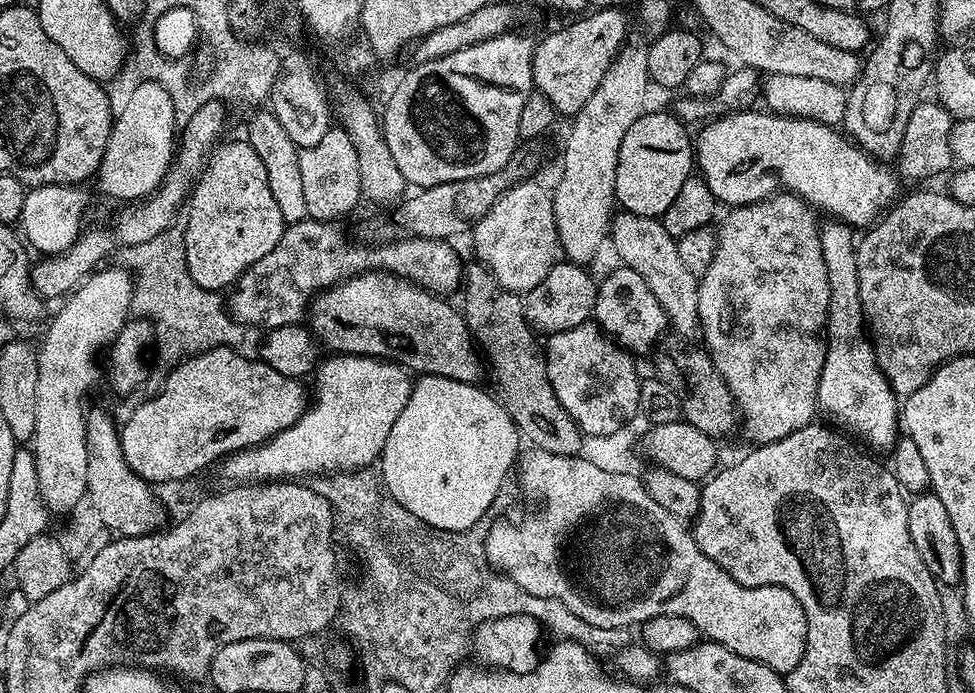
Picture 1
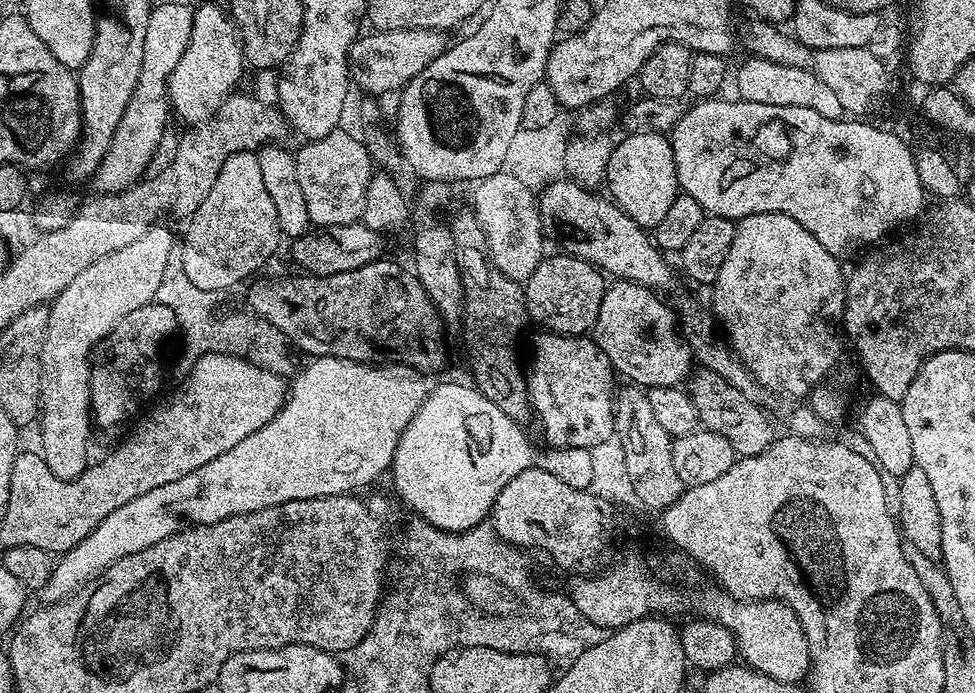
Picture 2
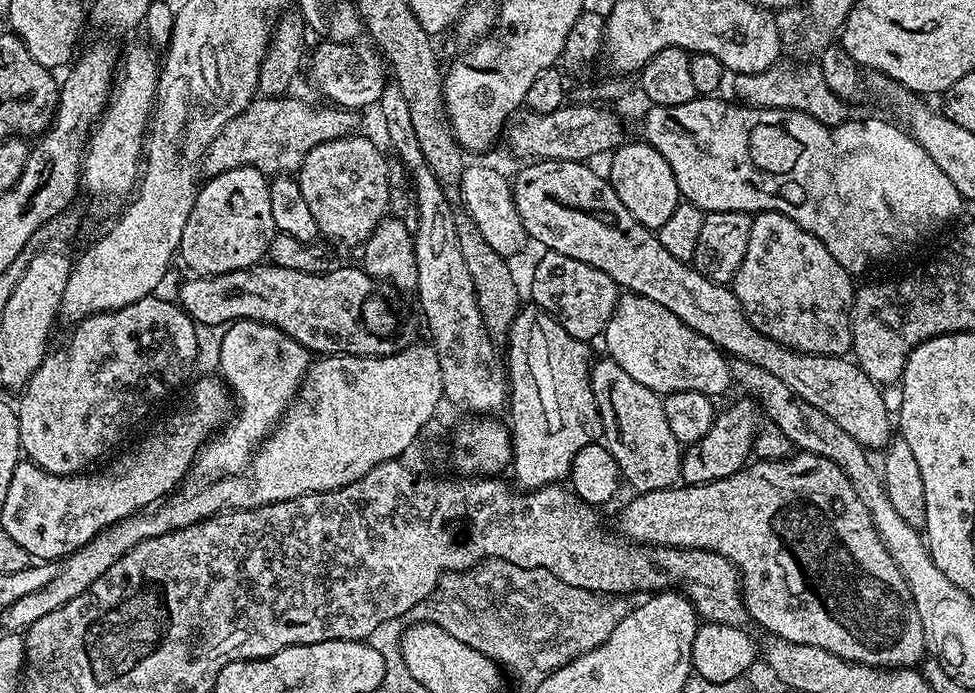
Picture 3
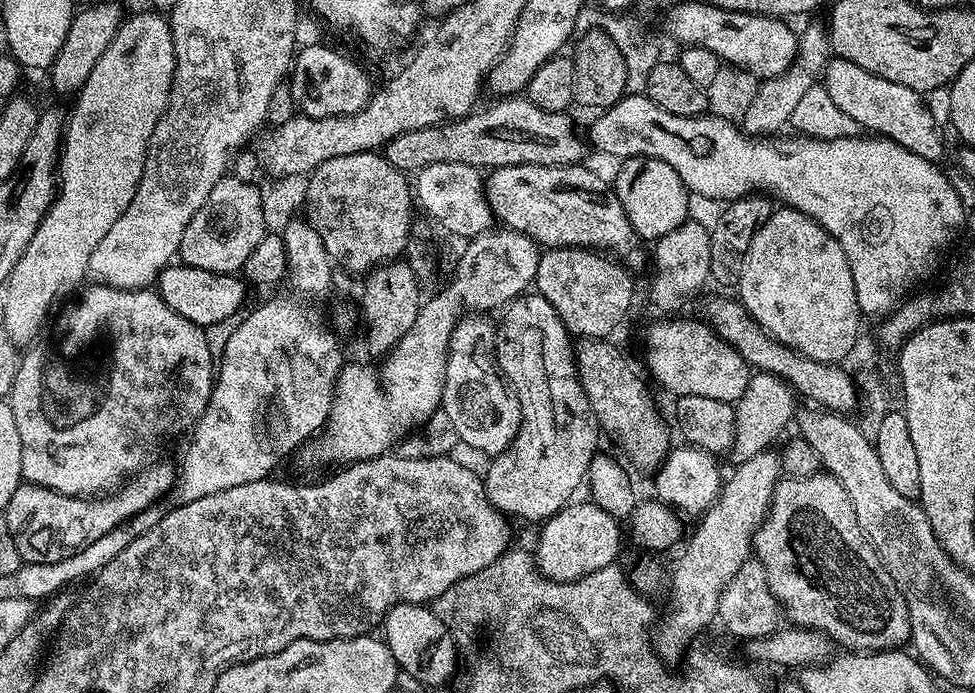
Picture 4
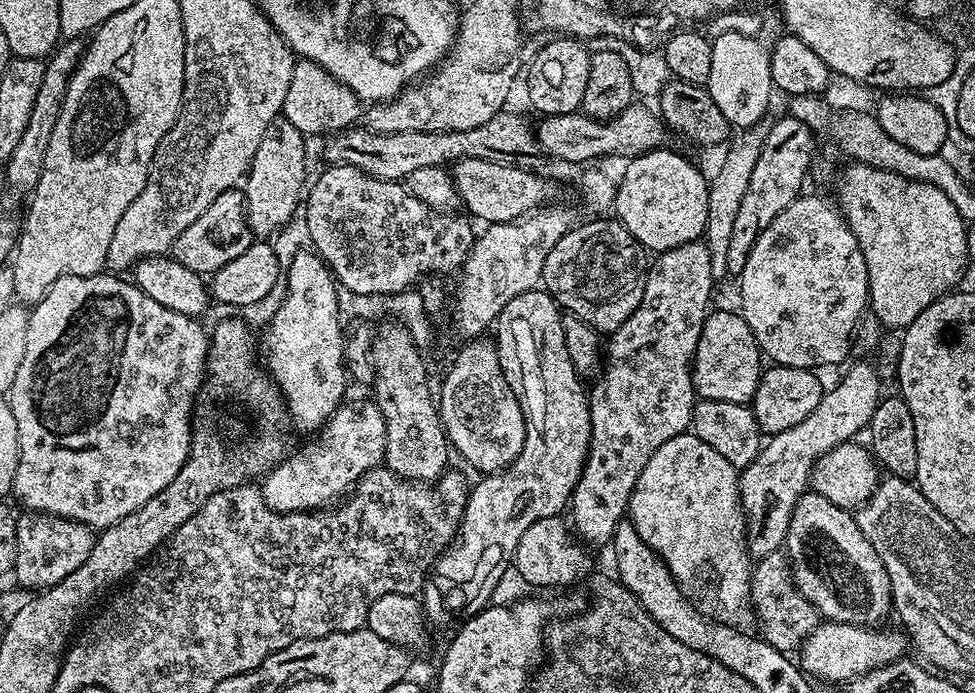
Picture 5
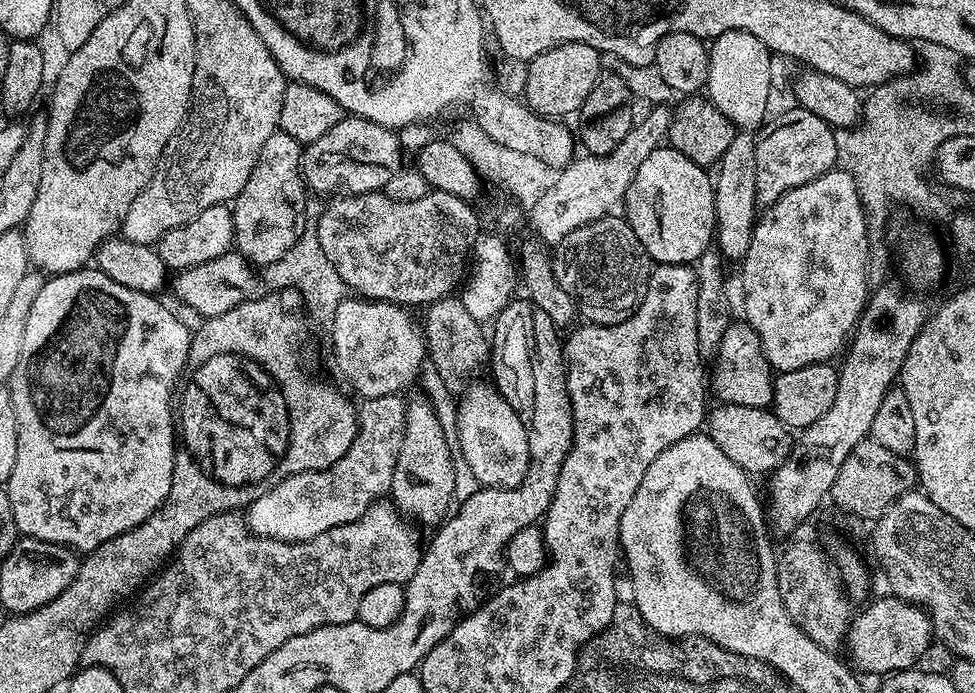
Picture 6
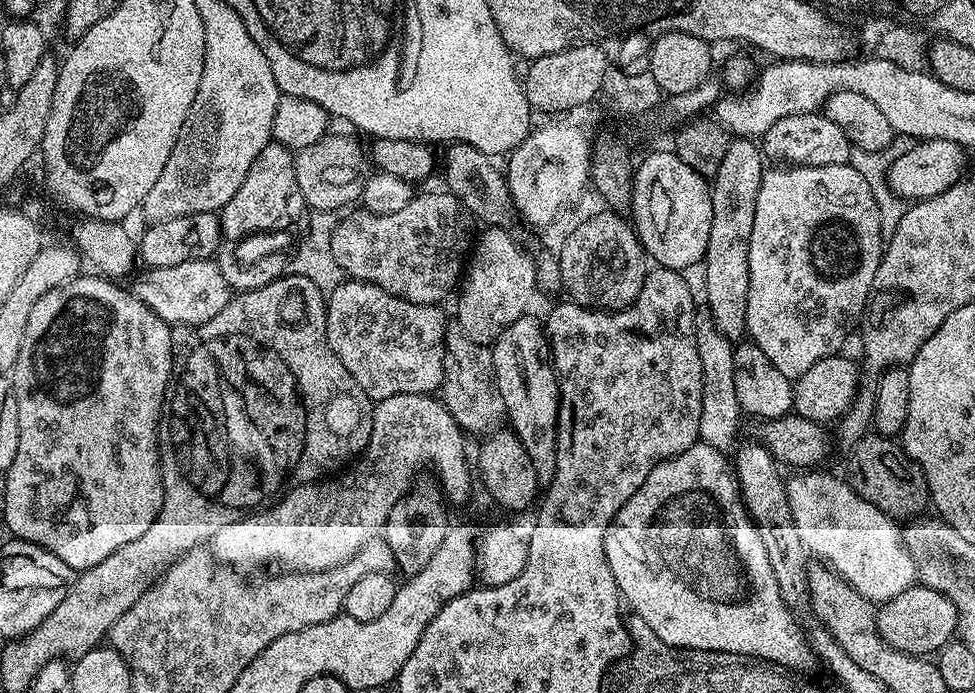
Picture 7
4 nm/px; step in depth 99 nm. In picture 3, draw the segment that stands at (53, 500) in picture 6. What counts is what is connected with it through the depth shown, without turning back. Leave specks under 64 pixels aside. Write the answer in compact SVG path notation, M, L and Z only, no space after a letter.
M153 294L142 298L138 302L134 302L125 308L115 308L113 312L98 312L94 316L85 316L79 321L80 324L73 332L72 337L68 340L65 348L49 351L48 355L38 366L38 370L30 378L30 382L19 393L20 404L16 408L16 417L18 418L18 426L20 427L20 447L23 455L31 460L33 464L39 466L42 470L46 470L50 474L58 474L59 476L75 476L83 473L87 464L92 464L111 444L116 444L136 423L139 422L140 416L144 416L148 412L148 404L152 404L155 400L163 398L167 392L172 392L175 388L180 388L184 383L189 383L188 375L192 372L192 367L196 364L196 355L200 352L200 340L196 337L198 325L195 320L191 320L179 303L162 300L159 295Z

